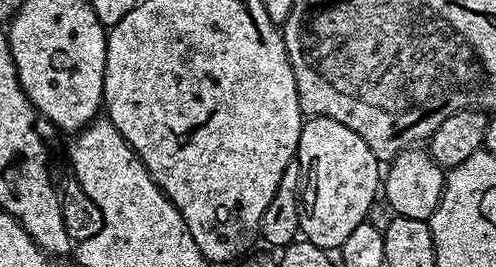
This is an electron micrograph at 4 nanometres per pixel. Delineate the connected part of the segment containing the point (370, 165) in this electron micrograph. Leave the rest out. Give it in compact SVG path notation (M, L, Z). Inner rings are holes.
M311 116L303 123L298 143L298 165L302 168L302 191L300 193L300 232L305 239L327 250L341 249L342 243L356 230L356 226L367 223L370 207L374 199L380 196L380 161L368 150L368 142L348 130L340 122L327 116Z

